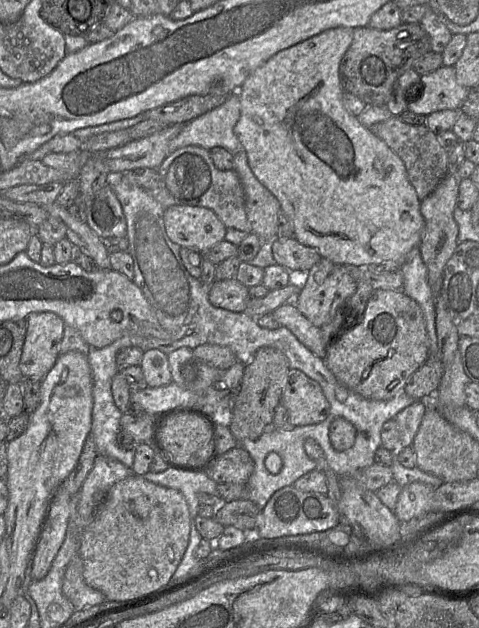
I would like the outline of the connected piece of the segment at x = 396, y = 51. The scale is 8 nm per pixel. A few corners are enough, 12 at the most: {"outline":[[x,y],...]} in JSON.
{"outline":[[420,24],[354,28],[342,89],[386,107],[429,52]]}

